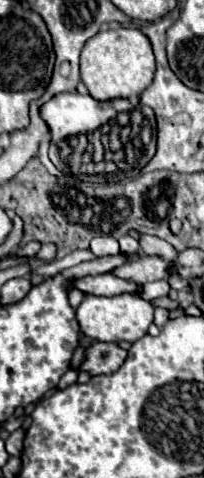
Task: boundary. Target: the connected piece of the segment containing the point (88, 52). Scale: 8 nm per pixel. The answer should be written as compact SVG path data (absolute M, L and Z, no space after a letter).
M111 28L87 40L81 52L81 80L95 100L115 100L139 96L155 76L155 56L151 42L137 28Z

